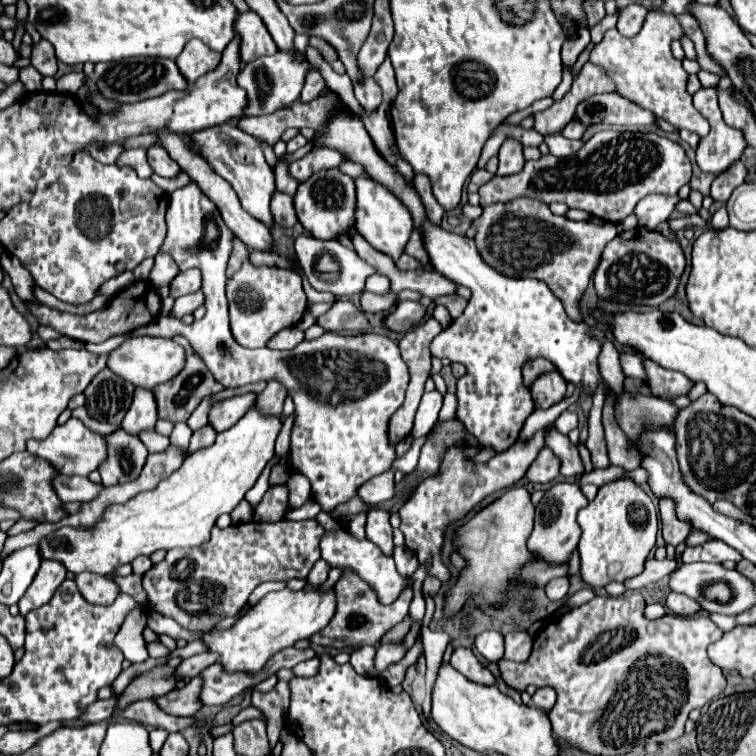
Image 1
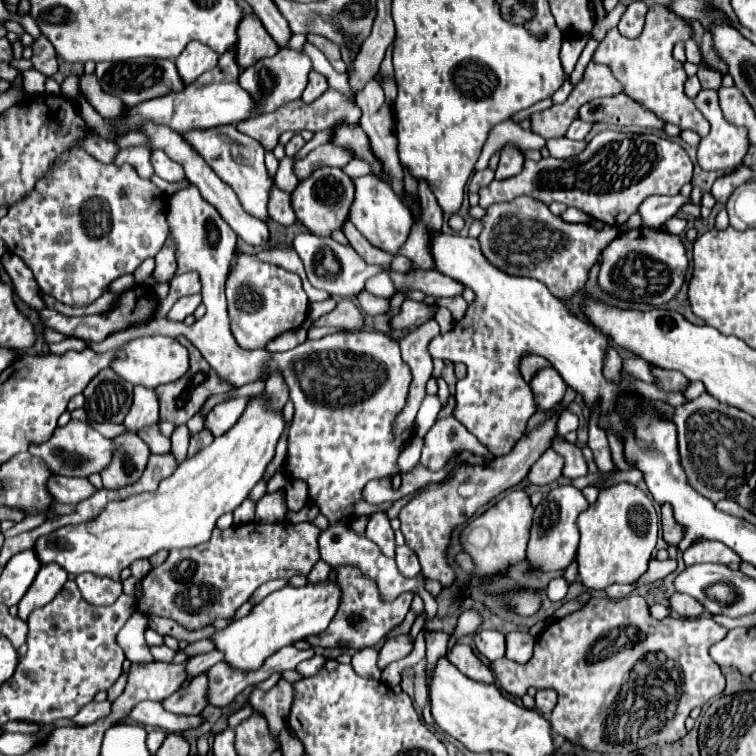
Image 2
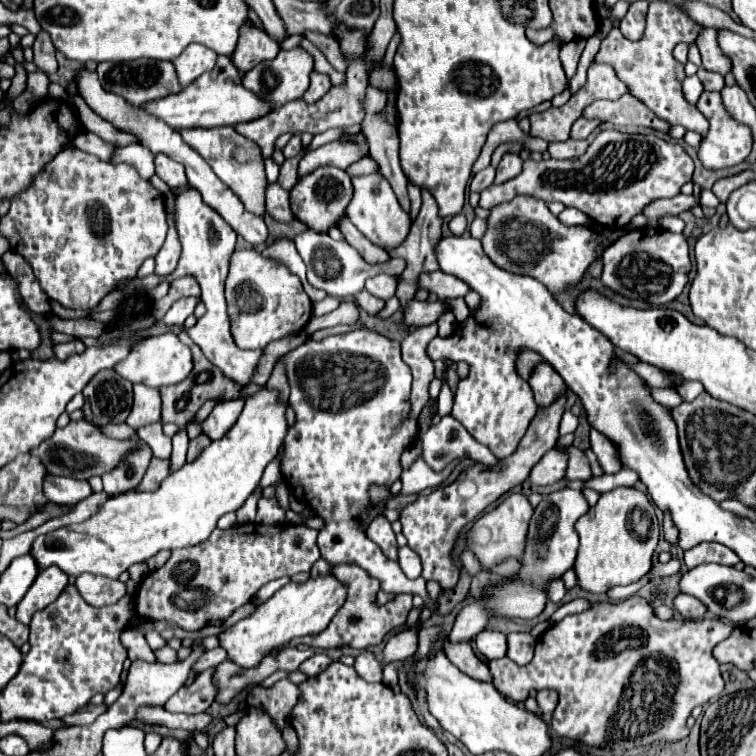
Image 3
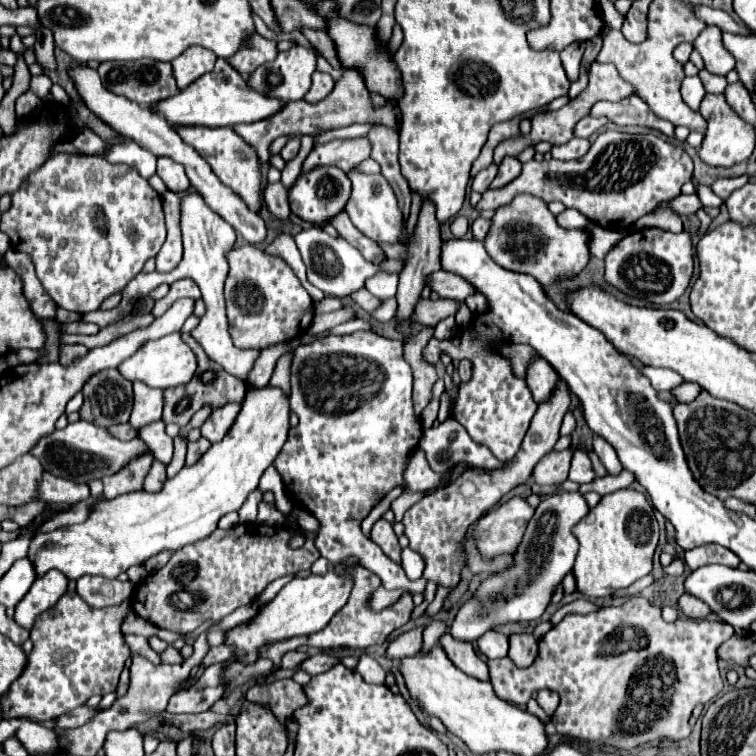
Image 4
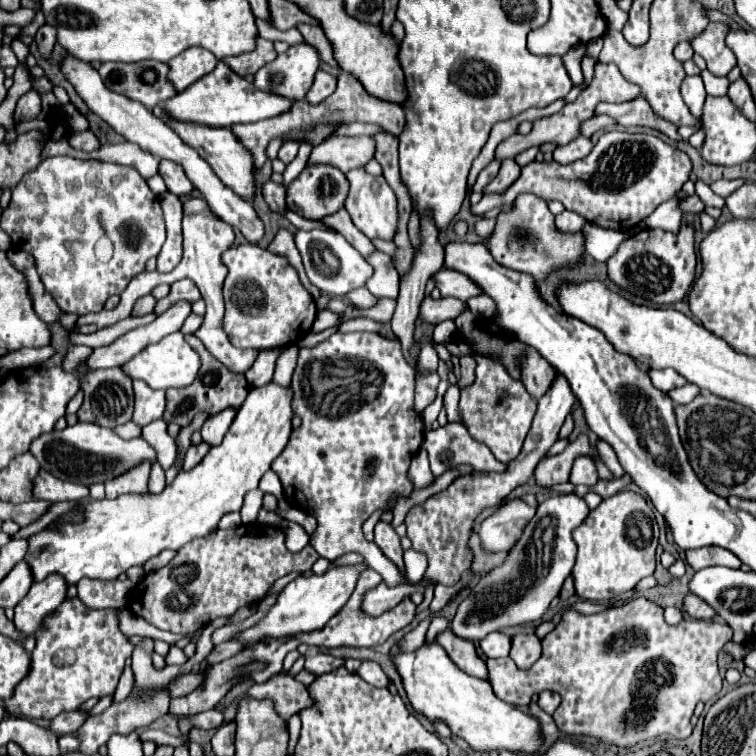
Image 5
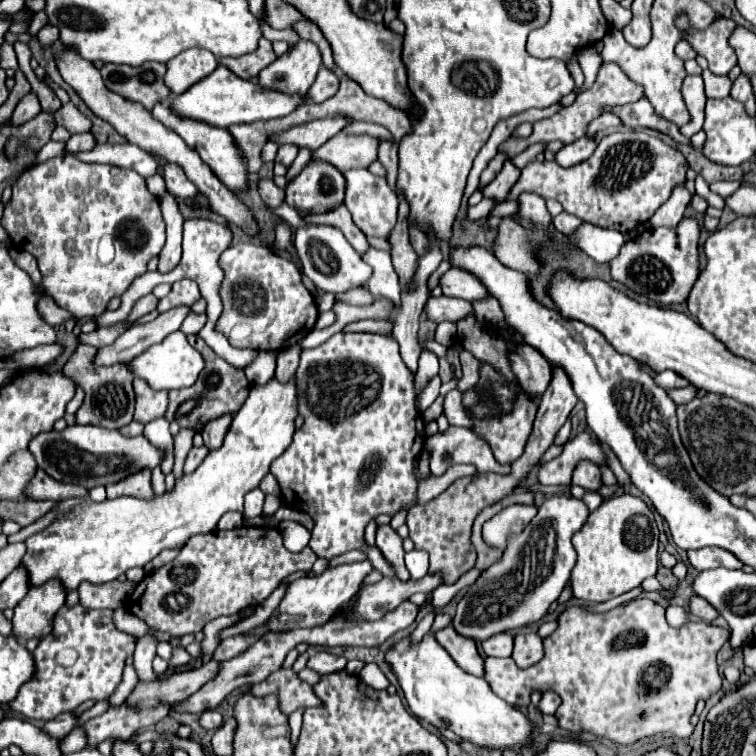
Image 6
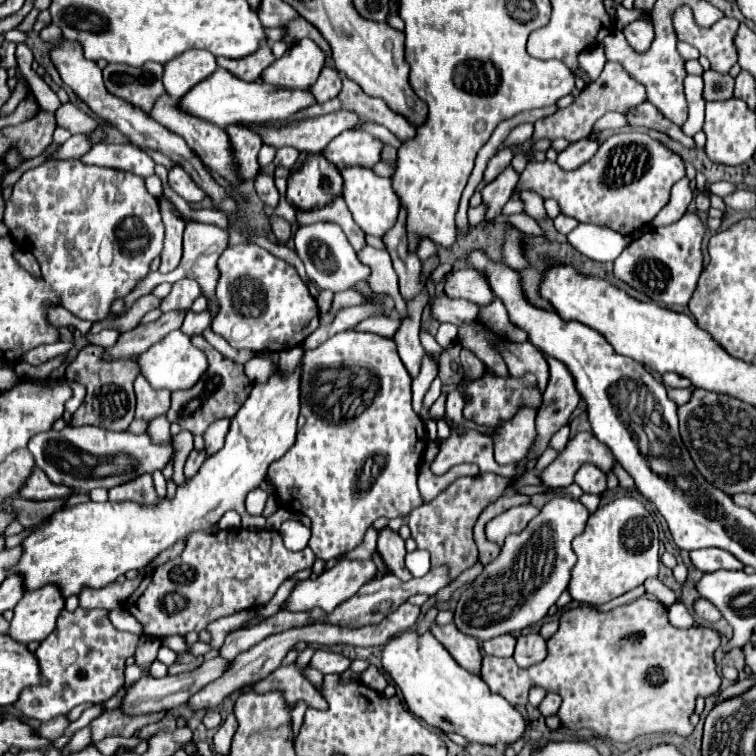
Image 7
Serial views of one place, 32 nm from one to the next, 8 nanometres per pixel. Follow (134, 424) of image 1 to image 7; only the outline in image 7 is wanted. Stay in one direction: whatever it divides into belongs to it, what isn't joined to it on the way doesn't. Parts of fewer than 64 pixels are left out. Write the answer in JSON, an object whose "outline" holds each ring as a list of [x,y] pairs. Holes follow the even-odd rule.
{"outline":[[[138,376],[134,380],[136,390],[136,418],[146,422],[162,416],[170,408],[170,390],[154,390],[146,378]]]}

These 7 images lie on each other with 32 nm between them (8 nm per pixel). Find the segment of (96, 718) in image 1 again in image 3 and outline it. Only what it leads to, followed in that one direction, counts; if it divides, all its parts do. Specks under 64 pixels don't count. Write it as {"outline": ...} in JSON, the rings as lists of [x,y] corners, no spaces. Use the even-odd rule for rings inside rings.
{"outline":[[[104,702],[102,704],[86,704],[84,708],[76,710],[72,716],[66,716],[64,722],[68,726],[86,726],[86,724],[92,724],[92,720],[96,720],[106,710],[108,710],[108,706]]]}

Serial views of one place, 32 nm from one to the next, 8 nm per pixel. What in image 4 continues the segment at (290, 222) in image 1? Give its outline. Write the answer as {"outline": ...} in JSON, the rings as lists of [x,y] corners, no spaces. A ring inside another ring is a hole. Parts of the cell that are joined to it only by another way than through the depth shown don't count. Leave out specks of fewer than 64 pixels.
{"outline":[[[266,184],[264,188],[264,202],[272,216],[280,220],[290,220],[290,206],[288,206],[288,190],[278,184]]]}

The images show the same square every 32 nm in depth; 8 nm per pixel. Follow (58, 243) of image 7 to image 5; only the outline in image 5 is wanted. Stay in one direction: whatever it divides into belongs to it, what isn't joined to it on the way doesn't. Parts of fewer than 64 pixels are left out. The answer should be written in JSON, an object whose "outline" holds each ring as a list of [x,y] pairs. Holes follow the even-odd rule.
{"outline":[[[54,156],[54,158],[48,158],[36,170],[28,172],[22,178],[22,182],[12,192],[10,206],[2,214],[2,230],[10,236],[12,248],[24,250],[24,252],[28,252],[28,254],[34,256],[40,280],[42,280],[46,292],[56,300],[56,304],[62,310],[74,312],[78,316],[88,314],[88,312],[100,312],[102,306],[104,306],[104,302],[112,294],[122,294],[122,290],[128,286],[128,282],[136,274],[140,274],[144,270],[146,260],[152,258],[152,256],[158,256],[158,252],[160,252],[160,248],[162,248],[162,244],[166,240],[166,228],[164,228],[164,216],[162,216],[162,208],[160,208],[160,198],[150,190],[150,186],[146,184],[146,180],[134,168],[124,168],[124,166],[118,166],[118,164],[104,164],[104,162],[98,162],[98,160],[78,160],[78,158],[72,158],[72,156]]]}

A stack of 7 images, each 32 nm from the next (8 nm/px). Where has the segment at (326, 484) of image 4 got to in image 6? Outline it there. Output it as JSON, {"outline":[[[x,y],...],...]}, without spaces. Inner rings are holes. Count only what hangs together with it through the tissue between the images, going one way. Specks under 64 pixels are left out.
{"outline":[[[338,332],[332,338],[328,338],[324,344],[320,344],[318,348],[314,348],[314,350],[302,350],[294,382],[296,382],[296,392],[298,392],[298,414],[304,418],[304,424],[302,424],[302,428],[298,428],[294,432],[292,444],[286,448],[286,452],[276,462],[272,462],[272,466],[270,466],[270,472],[278,478],[278,484],[282,488],[282,500],[284,500],[284,504],[288,508],[306,512],[306,514],[310,514],[314,518],[316,526],[312,530],[312,538],[310,538],[308,546],[320,558],[332,560],[332,558],[336,558],[336,556],[340,556],[344,552],[350,552],[350,550],[364,550],[364,554],[368,556],[370,564],[384,578],[398,578],[394,568],[392,568],[392,564],[388,564],[384,560],[384,556],[380,556],[380,550],[376,546],[368,546],[366,544],[366,540],[364,540],[364,526],[374,516],[380,516],[380,514],[390,514],[392,516],[400,508],[410,508],[412,504],[416,504],[416,478],[412,474],[412,464],[418,458],[418,454],[422,452],[422,446],[424,446],[424,440],[426,440],[426,432],[424,432],[426,428],[424,428],[420,412],[414,406],[414,374],[408,372],[408,366],[404,364],[404,360],[400,360],[400,346],[396,344],[396,340],[392,340],[390,336],[382,336],[382,334]]]}

